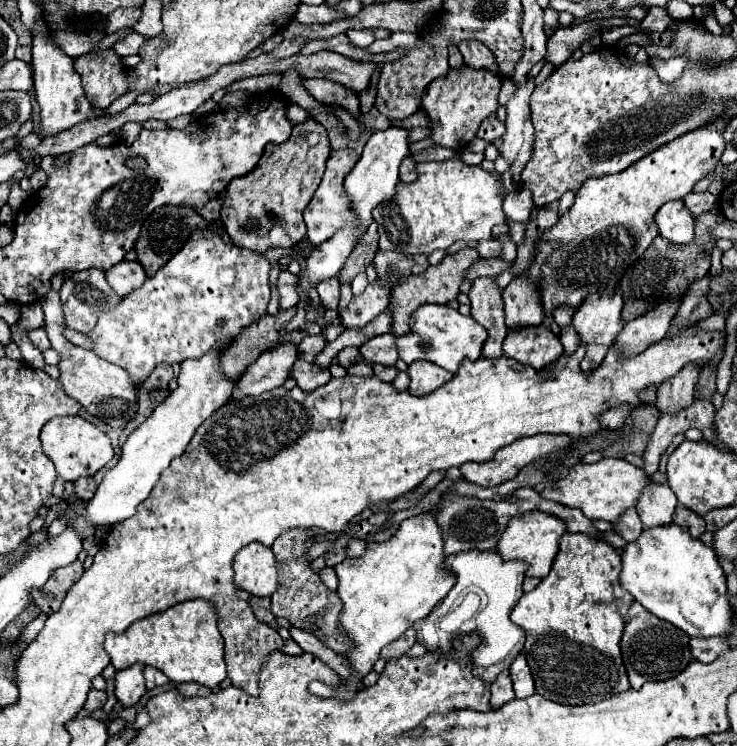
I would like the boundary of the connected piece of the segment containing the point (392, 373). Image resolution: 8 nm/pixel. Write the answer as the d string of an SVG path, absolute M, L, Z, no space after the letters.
M375 364L373 370L375 370L375 376L379 380L383 380L383 382L393 382L397 378L397 374L399 374L399 370L395 366L379 366L379 364Z

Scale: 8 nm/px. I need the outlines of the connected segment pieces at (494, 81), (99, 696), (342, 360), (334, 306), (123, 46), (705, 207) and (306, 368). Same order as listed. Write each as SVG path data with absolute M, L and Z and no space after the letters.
M463 66L459 70L451 70L447 78L439 78L437 82L429 84L421 98L421 110L431 120L431 140L443 148L461 150L467 142L471 142L479 130L479 124L495 114L499 102L497 92L501 88L501 78L491 74L489 70L473 70Z
M91 688L91 690L89 690L89 696L87 696L87 702L85 702L85 708L87 708L87 710L97 710L97 708L101 708L105 702L107 702L107 692Z
M345 348L345 350L341 350L341 352L339 352L337 360L339 360L339 364L341 364L343 368L349 368L355 360L361 360L359 356L361 356L361 354L359 354L359 350L357 350L357 348Z
M337 278L321 282L317 286L317 292L327 310L335 310L335 312L339 310L339 280Z
M131 32L127 34L125 38L117 40L113 44L113 50L119 54L119 56L131 56L131 54L137 54L139 52L139 46L147 40L147 36L141 36L137 32Z
M701 192L701 194L687 194L683 198L687 210L693 214L693 218L699 218L701 214L713 210L717 198L711 194L711 192Z
M297 360L291 370L291 378L297 382L297 386L303 392L313 392L315 388L327 384L331 380L331 374L327 368L321 368L317 364L309 364L305 360Z

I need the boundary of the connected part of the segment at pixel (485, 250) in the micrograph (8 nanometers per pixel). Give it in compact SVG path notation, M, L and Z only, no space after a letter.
M491 238L491 240L481 240L481 244L477 244L477 252L481 258L495 258L501 254L501 242Z

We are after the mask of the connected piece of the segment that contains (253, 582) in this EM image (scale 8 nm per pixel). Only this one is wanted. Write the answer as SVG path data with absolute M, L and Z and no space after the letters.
M251 542L235 556L235 586L253 596L271 596L277 588L277 564L271 548Z

